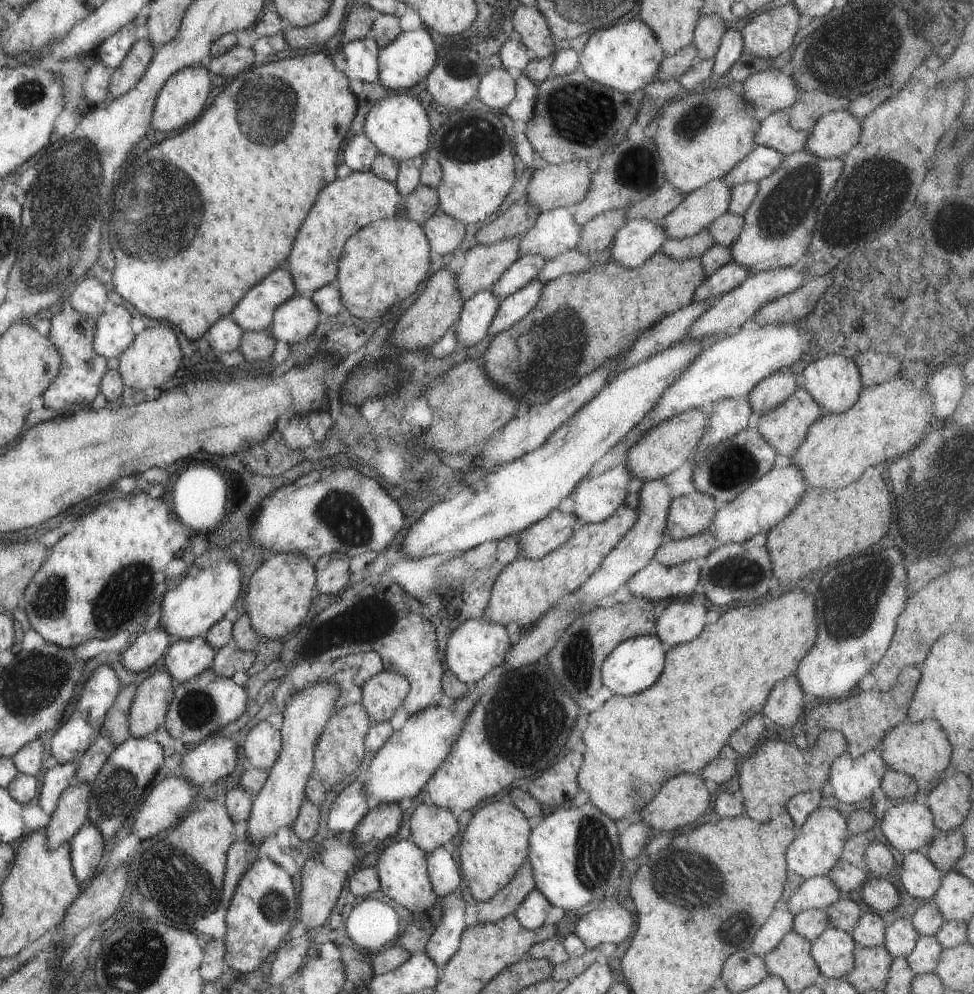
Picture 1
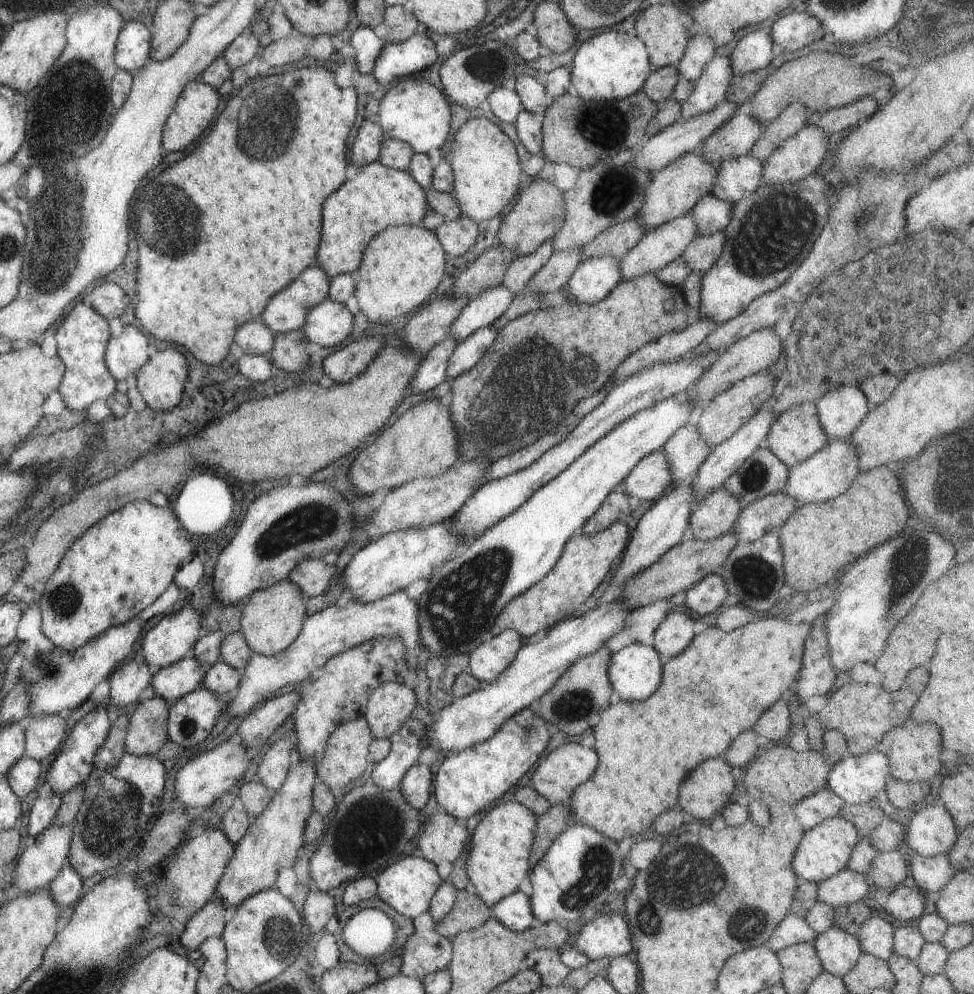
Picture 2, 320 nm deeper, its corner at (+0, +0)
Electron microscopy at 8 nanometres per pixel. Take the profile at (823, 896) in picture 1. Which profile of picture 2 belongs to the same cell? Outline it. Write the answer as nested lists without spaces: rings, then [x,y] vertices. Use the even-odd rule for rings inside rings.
[[[850,868],[841,869],[829,878],[817,883],[817,901],[832,907],[845,906],[861,901],[863,896],[865,896],[869,890],[869,886],[865,883],[863,877],[864,875],[861,873],[854,873]]]

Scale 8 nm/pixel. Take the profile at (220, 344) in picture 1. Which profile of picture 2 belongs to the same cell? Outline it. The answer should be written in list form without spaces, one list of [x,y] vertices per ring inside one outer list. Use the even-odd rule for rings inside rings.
[[[247,322],[247,324],[241,324],[241,326],[235,330],[233,345],[239,347],[245,355],[267,355],[272,347],[274,334],[275,333],[269,330],[267,325],[264,325],[262,322]]]

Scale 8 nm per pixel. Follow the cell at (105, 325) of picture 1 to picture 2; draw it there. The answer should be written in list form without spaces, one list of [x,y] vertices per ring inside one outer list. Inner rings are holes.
[[[125,325],[123,330],[114,337],[108,338],[103,362],[107,372],[119,380],[131,380],[134,374],[148,359],[146,353],[147,338],[134,325]]]

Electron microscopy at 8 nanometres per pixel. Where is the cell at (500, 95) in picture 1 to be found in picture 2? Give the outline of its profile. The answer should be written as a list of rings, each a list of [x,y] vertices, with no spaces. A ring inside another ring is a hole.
[[[514,78],[507,79],[503,84],[494,88],[487,96],[486,101],[494,117],[505,124],[513,122],[523,110],[519,97],[514,91]]]

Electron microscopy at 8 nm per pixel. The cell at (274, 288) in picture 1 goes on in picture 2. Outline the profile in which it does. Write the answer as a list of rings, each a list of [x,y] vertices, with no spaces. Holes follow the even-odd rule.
[[[319,266],[305,268],[295,282],[267,302],[259,320],[275,334],[299,330],[307,311],[326,298],[329,283],[330,278]]]

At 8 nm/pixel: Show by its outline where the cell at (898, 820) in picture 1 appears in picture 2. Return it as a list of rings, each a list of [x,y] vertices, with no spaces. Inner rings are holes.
[[[920,803],[904,826],[904,840],[913,852],[921,856],[945,855],[956,841],[956,831],[942,804]]]

